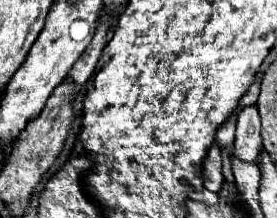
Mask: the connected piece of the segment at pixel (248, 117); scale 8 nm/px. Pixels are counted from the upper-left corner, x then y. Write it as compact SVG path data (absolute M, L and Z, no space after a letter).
M245 106L237 118L233 156L243 162L255 162L261 150L261 120L255 106Z

